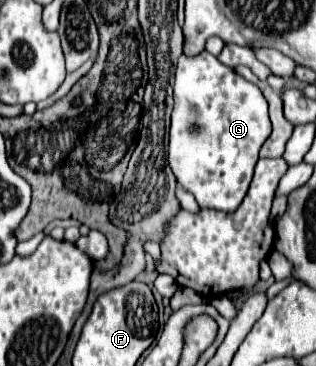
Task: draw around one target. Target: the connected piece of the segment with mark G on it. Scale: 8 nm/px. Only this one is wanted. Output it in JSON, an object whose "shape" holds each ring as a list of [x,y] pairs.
{"shape":[[[208,51],[196,57],[180,57],[174,83],[168,163],[176,181],[196,197],[202,209],[232,213],[240,207],[252,181],[258,151],[268,135],[268,103],[256,85],[218,63],[218,57]]]}

